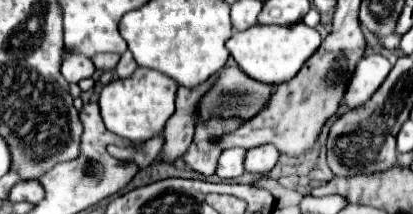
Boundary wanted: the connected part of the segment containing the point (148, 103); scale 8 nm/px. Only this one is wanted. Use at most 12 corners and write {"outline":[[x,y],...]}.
{"outline":[[151,68],[103,86],[103,122],[141,144],[163,134],[177,82]]}

